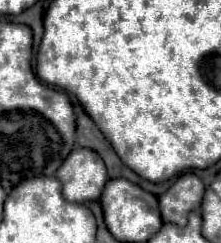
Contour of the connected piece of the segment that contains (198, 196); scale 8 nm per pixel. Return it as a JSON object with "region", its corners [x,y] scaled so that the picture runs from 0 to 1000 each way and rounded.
{"region":[[[824,716],[724,823],[724,881],[738,914],[833,930],[851,872],[896,864],[923,807],[923,757],[887,716]]]}

